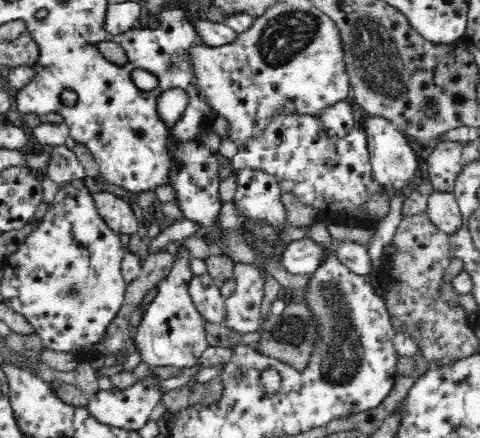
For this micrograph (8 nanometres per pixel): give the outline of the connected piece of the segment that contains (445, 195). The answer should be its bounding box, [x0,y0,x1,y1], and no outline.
[426,188,461,235]

